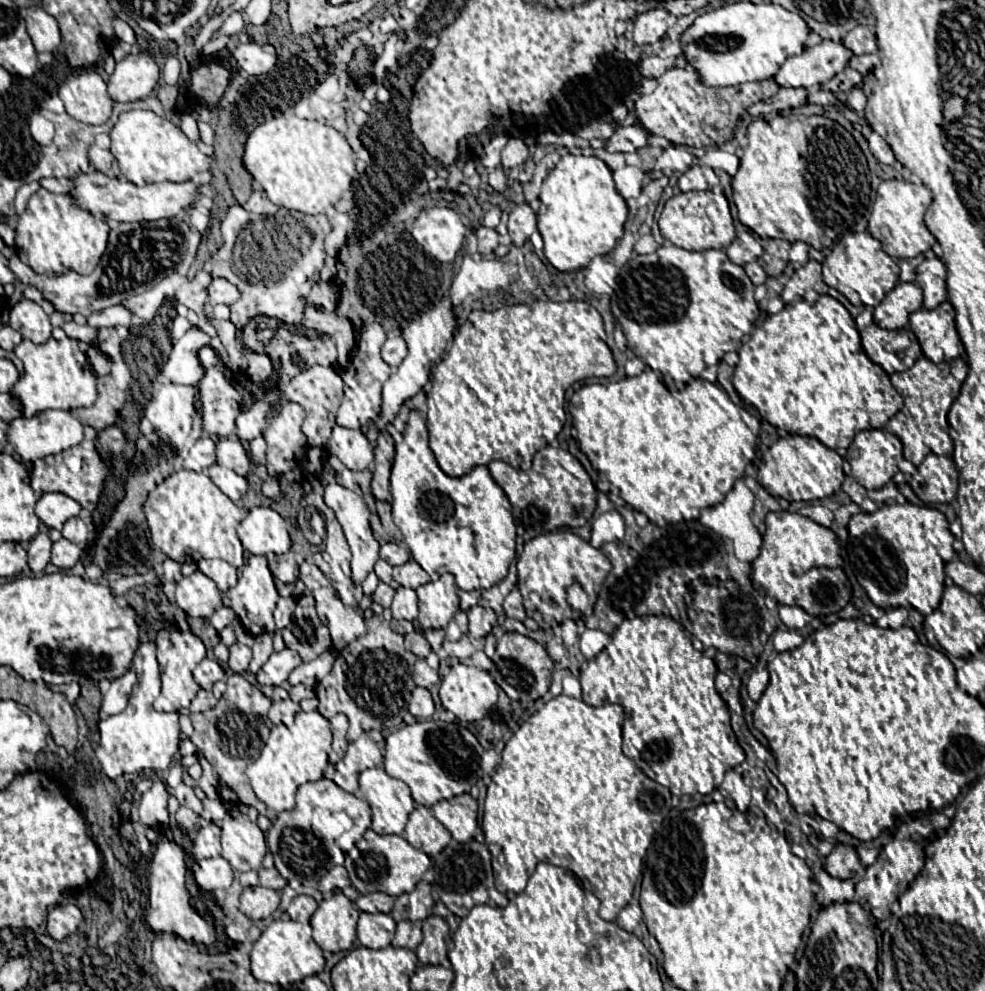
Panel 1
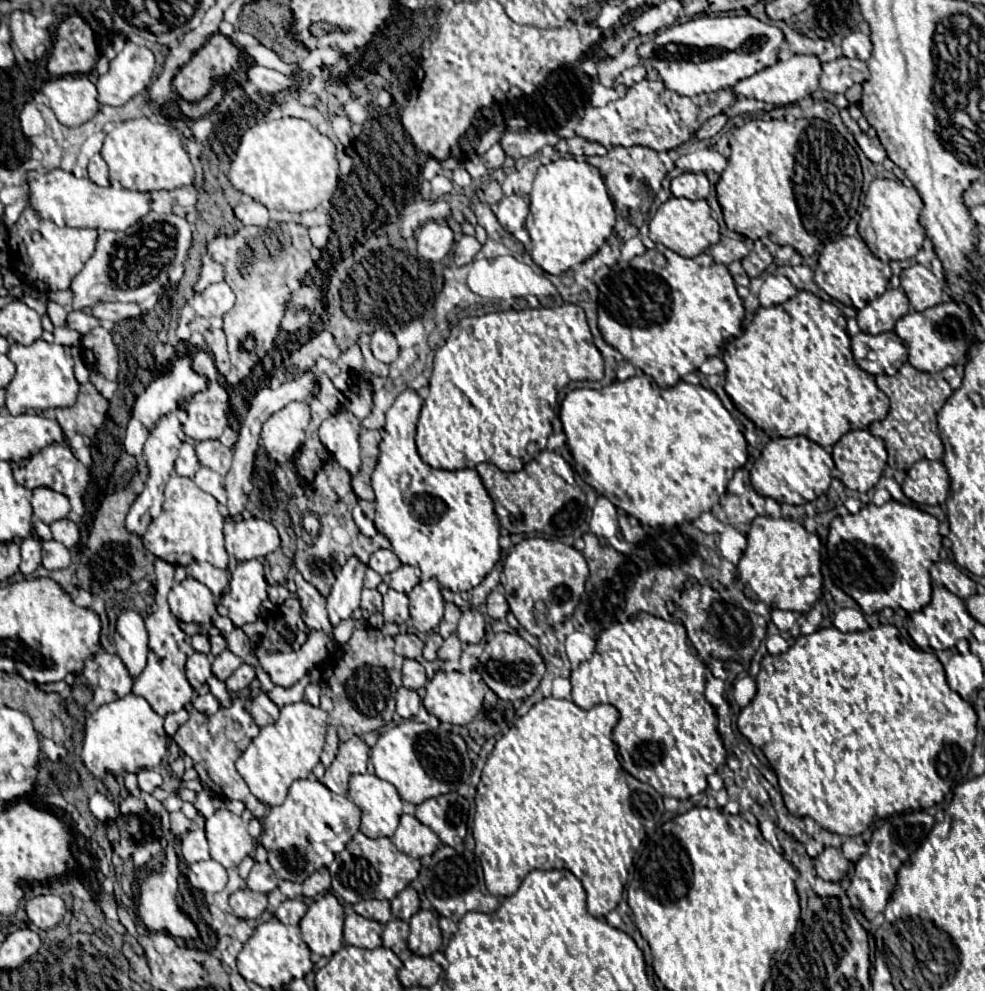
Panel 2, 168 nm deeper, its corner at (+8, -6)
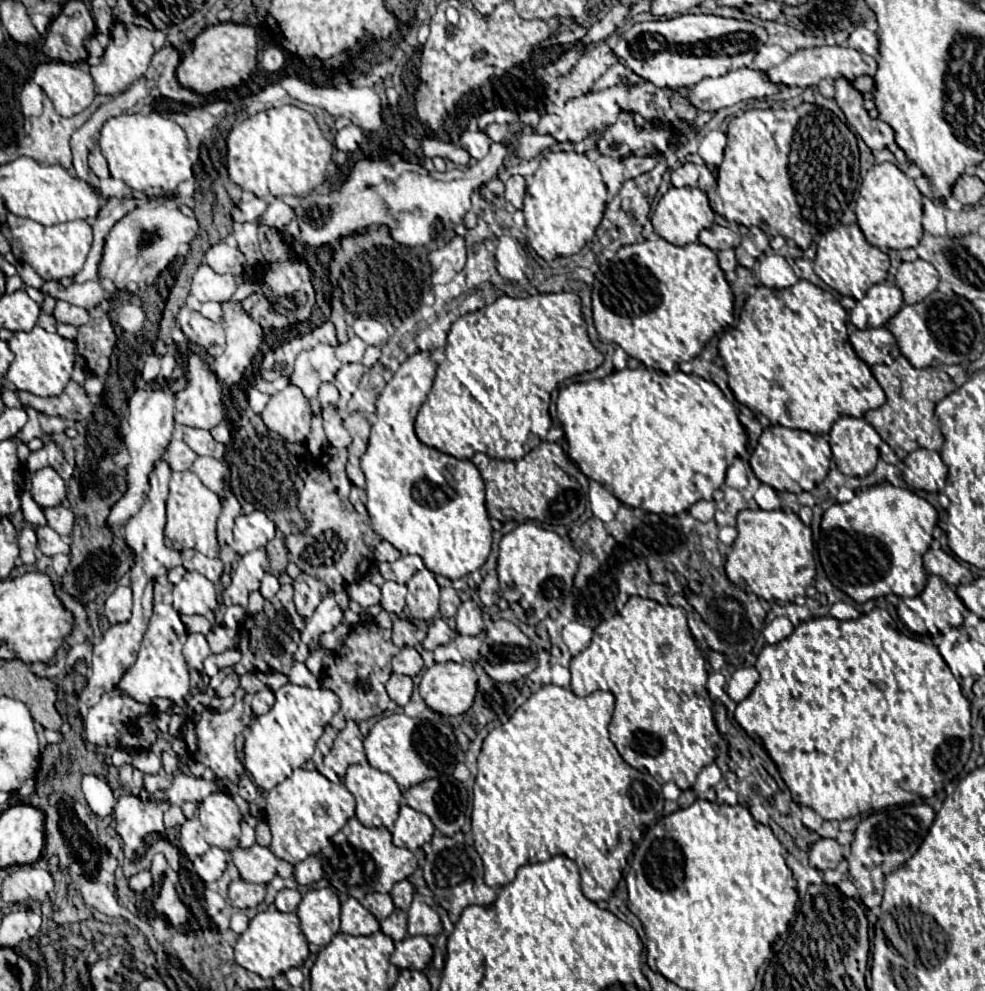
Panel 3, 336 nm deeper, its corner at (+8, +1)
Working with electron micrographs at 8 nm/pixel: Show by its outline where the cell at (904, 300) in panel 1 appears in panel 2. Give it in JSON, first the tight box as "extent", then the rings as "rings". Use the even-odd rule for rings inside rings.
{"extent":[857,290,909,335],"rings":[[[887,290],[879,298],[871,300],[857,312],[857,322],[862,332],[871,335],[893,330],[895,322],[909,312],[909,300],[903,290]]]}

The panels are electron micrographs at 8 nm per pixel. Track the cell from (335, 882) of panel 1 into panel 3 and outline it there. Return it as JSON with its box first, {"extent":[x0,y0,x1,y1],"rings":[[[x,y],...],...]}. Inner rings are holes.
{"extent":[295,857,323,885],"rings":[[[307,857],[307,861],[295,865],[295,881],[299,885],[313,885],[321,879],[323,879],[323,867],[319,857]]]}

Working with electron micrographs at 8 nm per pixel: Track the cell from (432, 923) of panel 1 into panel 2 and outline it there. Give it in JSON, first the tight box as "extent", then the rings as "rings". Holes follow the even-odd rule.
{"extent":[409,910,441,956],"rings":[[[419,910],[411,918],[409,950],[419,956],[431,956],[441,948],[441,930],[437,926],[437,916],[431,910]]]}

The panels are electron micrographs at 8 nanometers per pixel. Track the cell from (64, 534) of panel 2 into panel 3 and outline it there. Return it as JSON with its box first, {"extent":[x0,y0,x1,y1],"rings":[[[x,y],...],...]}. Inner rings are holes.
{"extent":[45,505,75,537],"rings":[[[63,505],[51,507],[51,509],[45,509],[45,517],[47,517],[47,525],[51,529],[55,529],[59,535],[69,537],[73,533],[75,517],[73,517],[73,511],[71,509],[65,509]]]}

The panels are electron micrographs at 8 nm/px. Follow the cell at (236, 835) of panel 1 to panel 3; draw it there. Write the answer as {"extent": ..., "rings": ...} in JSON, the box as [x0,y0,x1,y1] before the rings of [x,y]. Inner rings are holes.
{"extent":[199,793,241,853],"rings":[[[211,793],[199,803],[199,821],[205,829],[205,841],[225,853],[239,845],[241,837],[241,811],[227,793]]]}

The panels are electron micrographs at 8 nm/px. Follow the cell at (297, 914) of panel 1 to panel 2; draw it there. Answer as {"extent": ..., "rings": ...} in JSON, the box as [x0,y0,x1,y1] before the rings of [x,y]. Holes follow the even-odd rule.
{"extent":[275,898,307,926],"rings":[[[295,898],[295,900],[285,900],[285,902],[277,908],[275,916],[277,916],[283,924],[297,926],[305,912],[307,912],[307,906],[305,906],[301,900],[297,900],[297,898]]]}

